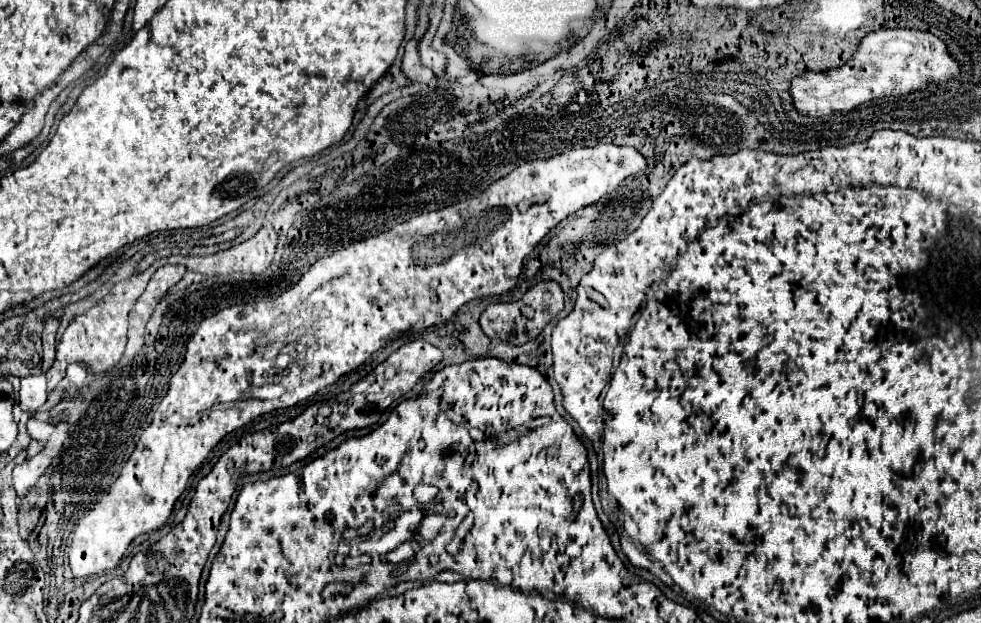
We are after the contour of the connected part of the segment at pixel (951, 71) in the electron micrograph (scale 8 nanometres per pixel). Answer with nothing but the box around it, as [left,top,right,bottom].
[790,29,960,117]

